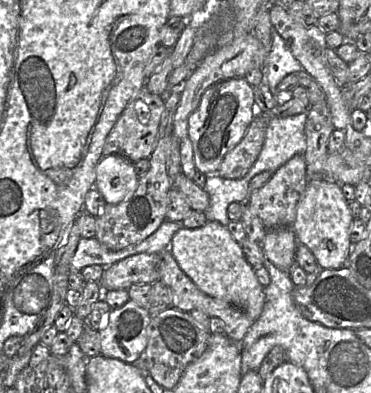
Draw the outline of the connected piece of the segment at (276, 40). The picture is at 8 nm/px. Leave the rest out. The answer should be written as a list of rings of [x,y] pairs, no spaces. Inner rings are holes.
[[[274,28],[271,37],[271,49],[265,60],[265,75],[263,76],[262,83],[268,85],[274,98],[278,103],[281,103],[286,96],[292,97],[292,92],[288,95],[278,92],[278,84],[285,76],[291,73],[298,73],[303,70],[303,68],[299,61],[293,56],[283,38]]]

